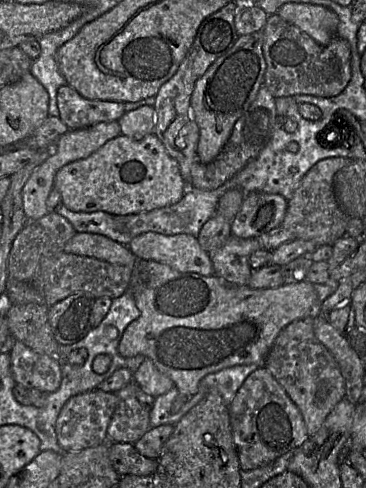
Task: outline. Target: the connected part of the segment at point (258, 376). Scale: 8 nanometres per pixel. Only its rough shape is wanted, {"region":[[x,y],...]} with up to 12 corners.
{"region":[[264,366],[229,405],[240,471],[267,466],[309,437]]}

